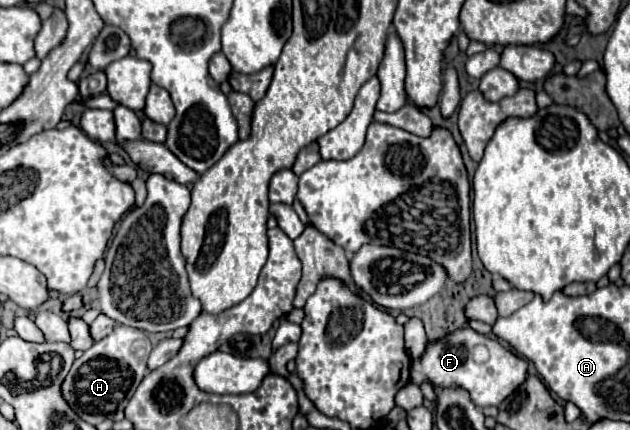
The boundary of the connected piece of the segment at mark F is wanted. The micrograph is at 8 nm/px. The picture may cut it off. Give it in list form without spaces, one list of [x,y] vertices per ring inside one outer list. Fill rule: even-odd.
[[[468,326],[462,330],[456,330],[454,334],[448,334],[446,338],[438,340],[436,344],[430,344],[426,348],[426,352],[412,362],[412,368],[410,368],[410,380],[414,384],[420,384],[426,380],[426,382],[432,382],[442,388],[452,386],[452,384],[462,386],[470,392],[470,398],[478,408],[498,406],[518,386],[522,386],[526,376],[528,376],[526,360],[522,360],[516,354],[512,354],[510,350],[502,348],[502,344],[498,340],[482,336]],[[478,348],[486,350],[486,360],[480,360],[480,362],[476,360],[474,352],[478,352]]]

